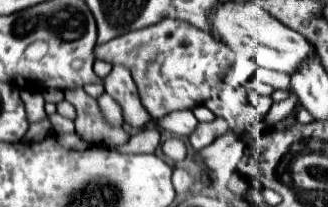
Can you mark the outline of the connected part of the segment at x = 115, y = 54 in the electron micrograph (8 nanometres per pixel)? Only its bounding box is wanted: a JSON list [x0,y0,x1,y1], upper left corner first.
[95,19,229,119]

